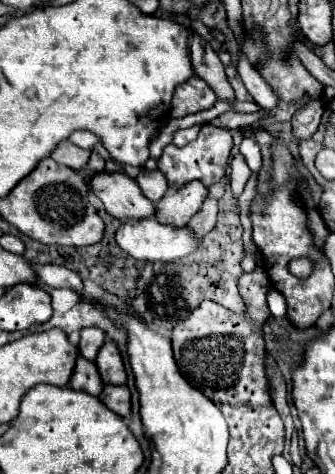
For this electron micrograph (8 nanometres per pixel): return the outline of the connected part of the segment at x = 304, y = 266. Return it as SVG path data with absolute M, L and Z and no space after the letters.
M298 258L296 264L290 264L290 272L296 274L298 278L308 278L314 270L314 260L310 258Z

